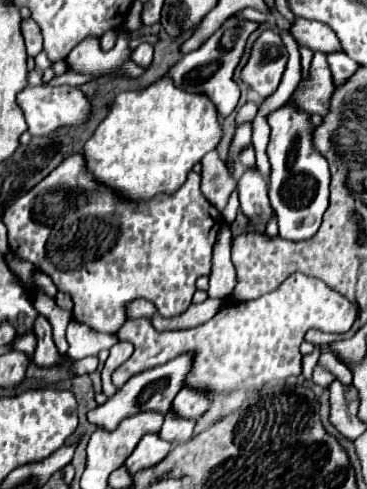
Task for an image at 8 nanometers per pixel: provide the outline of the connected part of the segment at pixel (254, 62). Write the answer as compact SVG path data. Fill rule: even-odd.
M251 49L249 61L241 69L241 79L265 99L277 89L285 65L285 49Z

